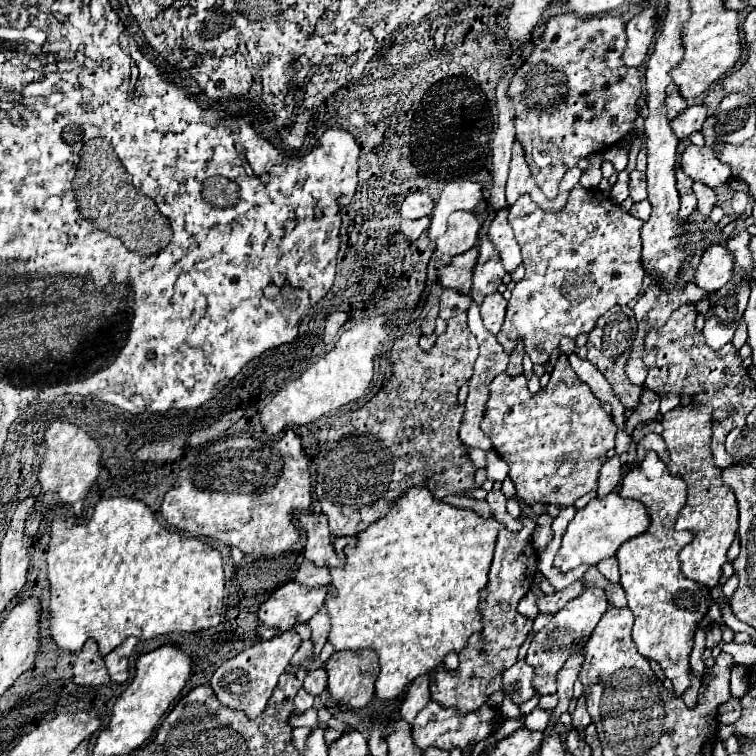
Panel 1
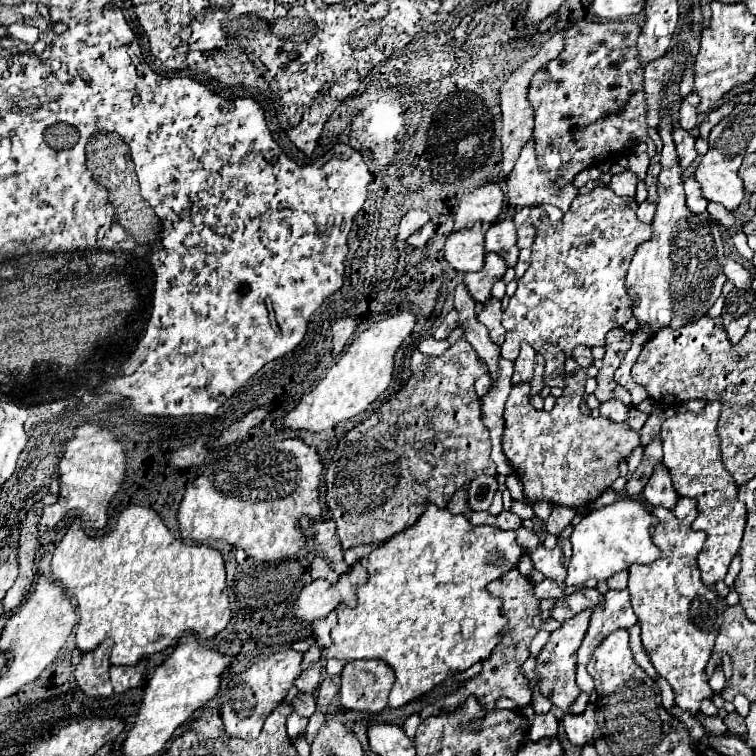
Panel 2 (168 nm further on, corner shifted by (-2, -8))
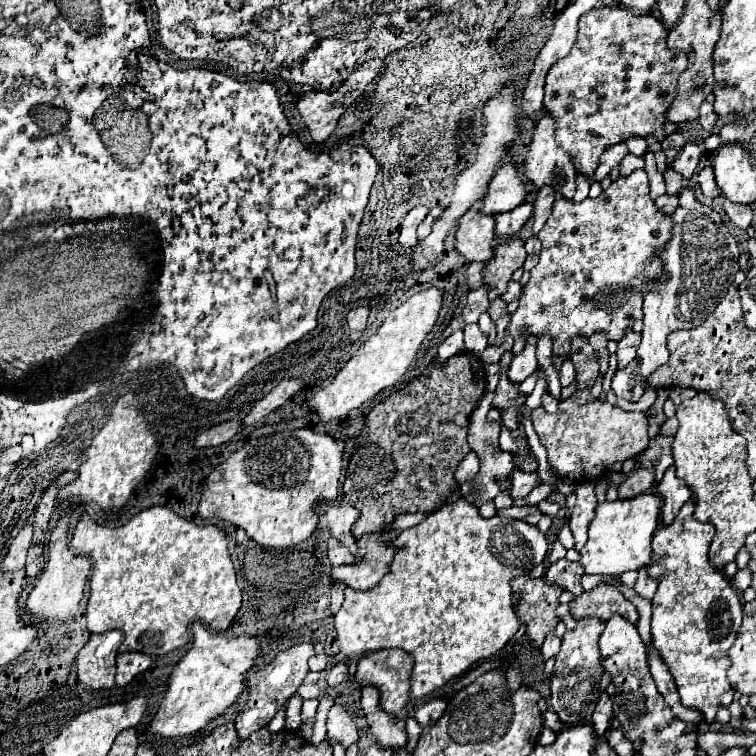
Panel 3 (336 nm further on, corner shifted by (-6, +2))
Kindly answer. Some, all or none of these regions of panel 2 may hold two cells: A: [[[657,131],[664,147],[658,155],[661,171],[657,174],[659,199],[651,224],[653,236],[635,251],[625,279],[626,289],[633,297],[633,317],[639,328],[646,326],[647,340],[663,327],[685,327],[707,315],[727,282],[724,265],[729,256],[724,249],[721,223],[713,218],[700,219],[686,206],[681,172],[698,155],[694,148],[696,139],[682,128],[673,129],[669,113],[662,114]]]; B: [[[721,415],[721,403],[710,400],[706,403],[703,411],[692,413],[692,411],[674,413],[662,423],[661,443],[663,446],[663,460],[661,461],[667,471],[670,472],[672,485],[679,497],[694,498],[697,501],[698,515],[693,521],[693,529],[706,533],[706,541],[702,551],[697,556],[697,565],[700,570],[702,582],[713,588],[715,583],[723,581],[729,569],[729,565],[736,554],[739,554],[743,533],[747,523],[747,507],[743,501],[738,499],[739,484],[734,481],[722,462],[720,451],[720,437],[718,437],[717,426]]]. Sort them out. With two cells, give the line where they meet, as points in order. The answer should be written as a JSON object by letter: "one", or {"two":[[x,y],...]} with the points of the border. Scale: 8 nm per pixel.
{"A":{"two":[[673,129],[671,135],[677,154],[678,166],[681,171]]},"B":"one"}

